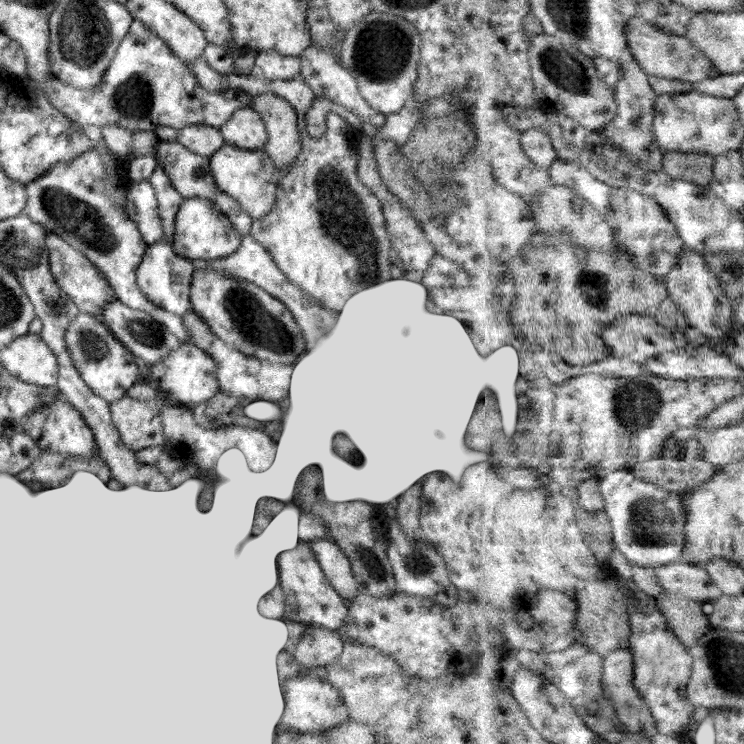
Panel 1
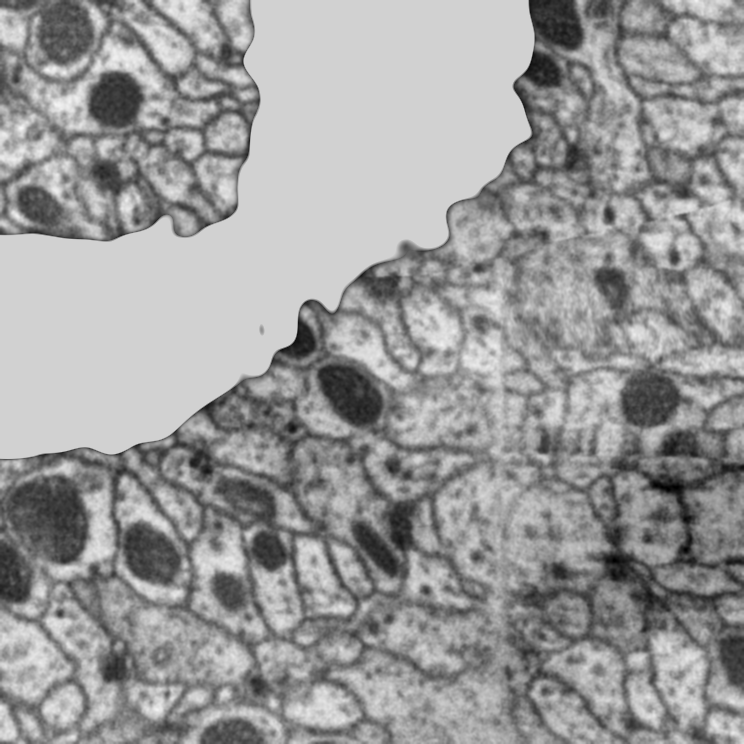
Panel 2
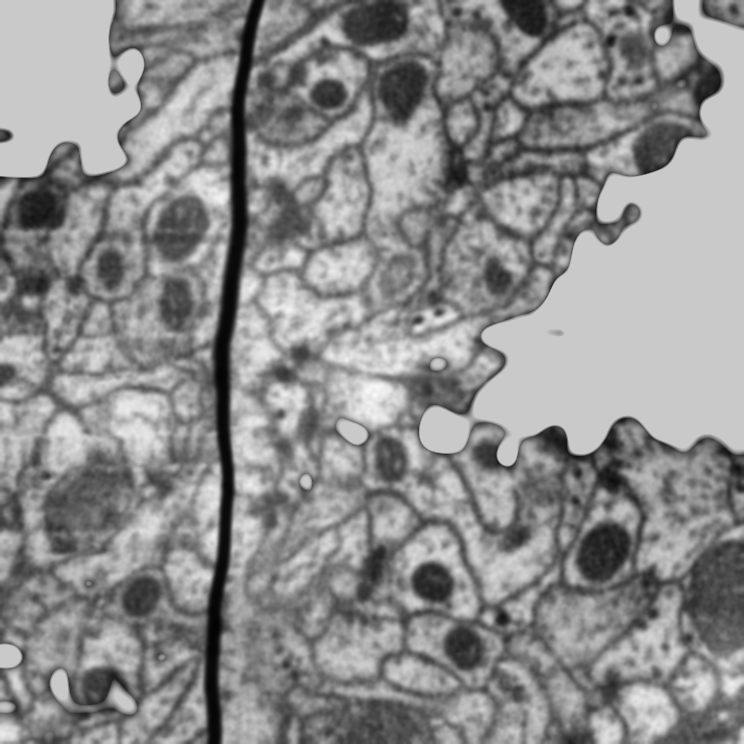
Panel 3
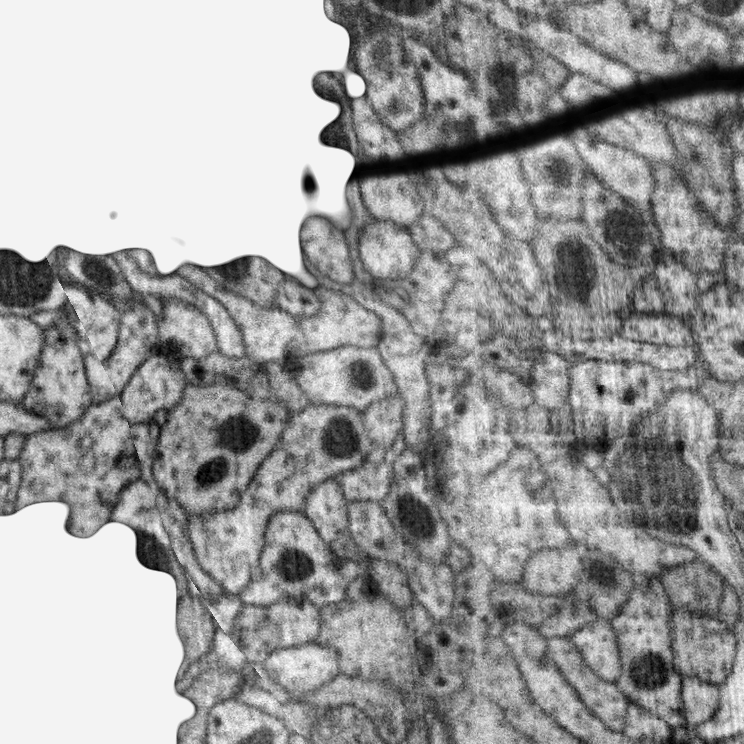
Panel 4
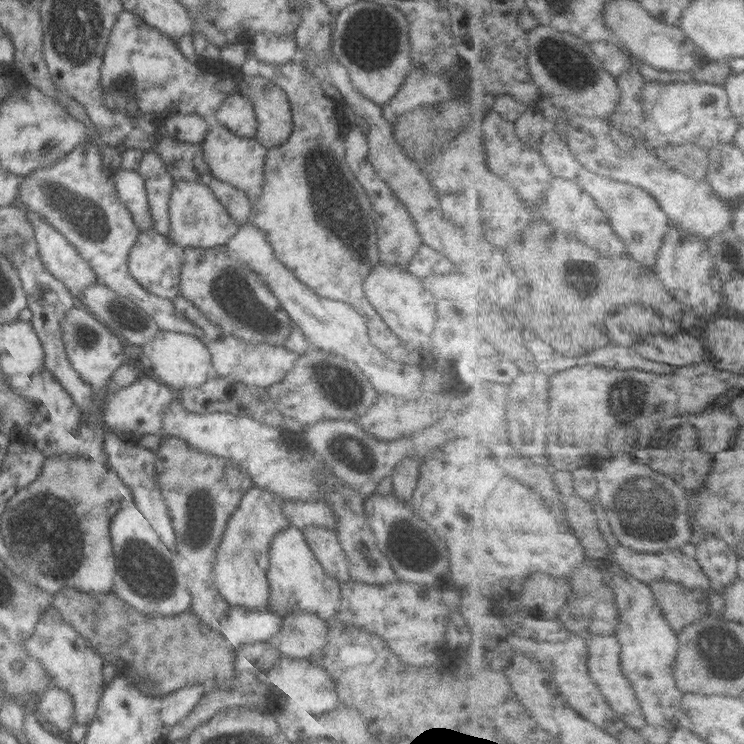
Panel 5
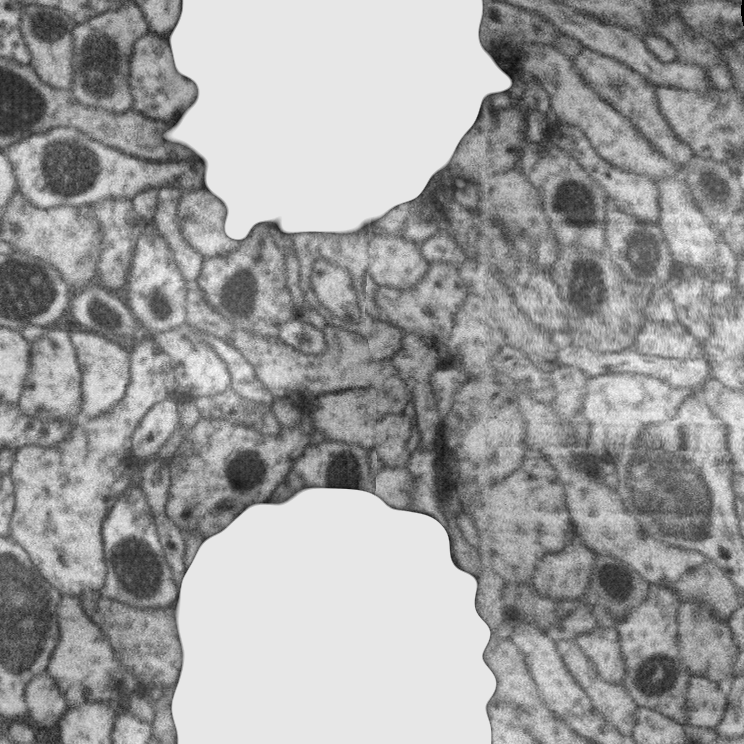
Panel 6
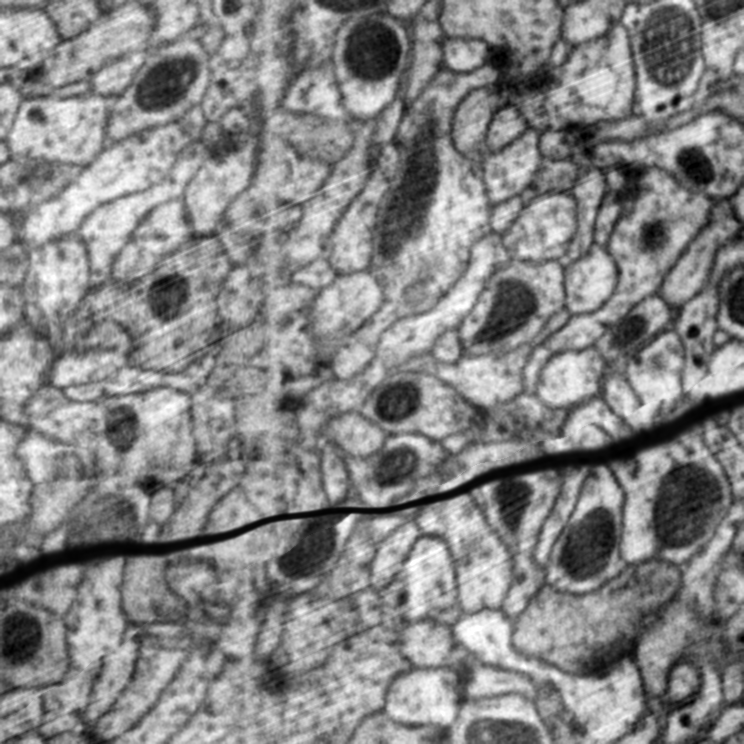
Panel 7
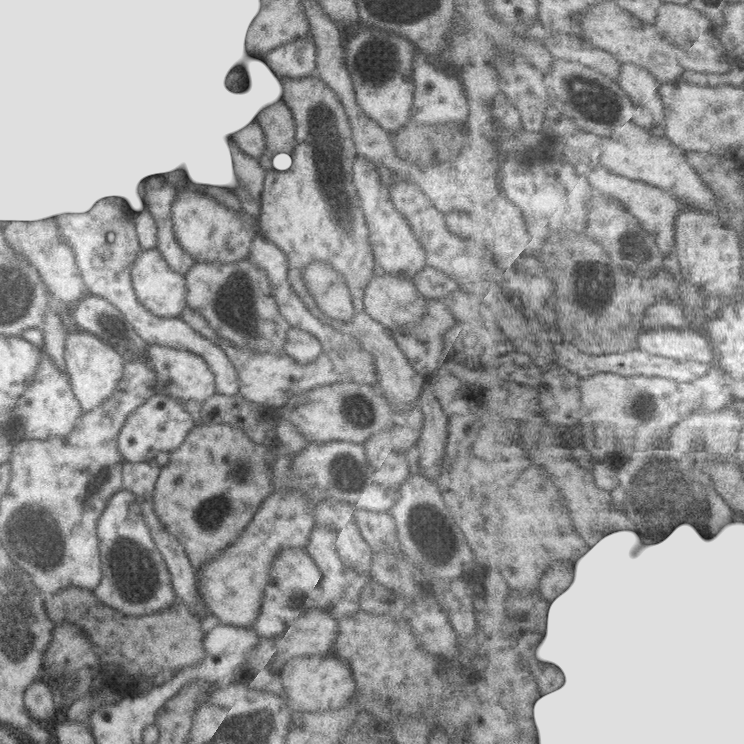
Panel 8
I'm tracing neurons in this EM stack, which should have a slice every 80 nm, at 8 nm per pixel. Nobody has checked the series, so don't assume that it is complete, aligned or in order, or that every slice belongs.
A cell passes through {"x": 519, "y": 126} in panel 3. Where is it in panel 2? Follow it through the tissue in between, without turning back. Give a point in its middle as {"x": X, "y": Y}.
{"x": 226, "y": 181}

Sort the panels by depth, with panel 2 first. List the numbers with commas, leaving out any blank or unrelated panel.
2, 1, 5, 7, 8, 4, 6, 3

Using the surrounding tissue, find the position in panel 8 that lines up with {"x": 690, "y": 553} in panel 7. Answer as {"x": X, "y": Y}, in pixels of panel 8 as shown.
{"x": 29, "y": 582}

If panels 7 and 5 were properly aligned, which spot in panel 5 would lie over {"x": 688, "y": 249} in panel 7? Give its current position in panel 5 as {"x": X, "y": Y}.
{"x": 58, "y": 231}

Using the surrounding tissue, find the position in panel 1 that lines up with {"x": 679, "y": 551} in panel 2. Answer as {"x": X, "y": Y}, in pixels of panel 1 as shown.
{"x": 663, "y": 554}

